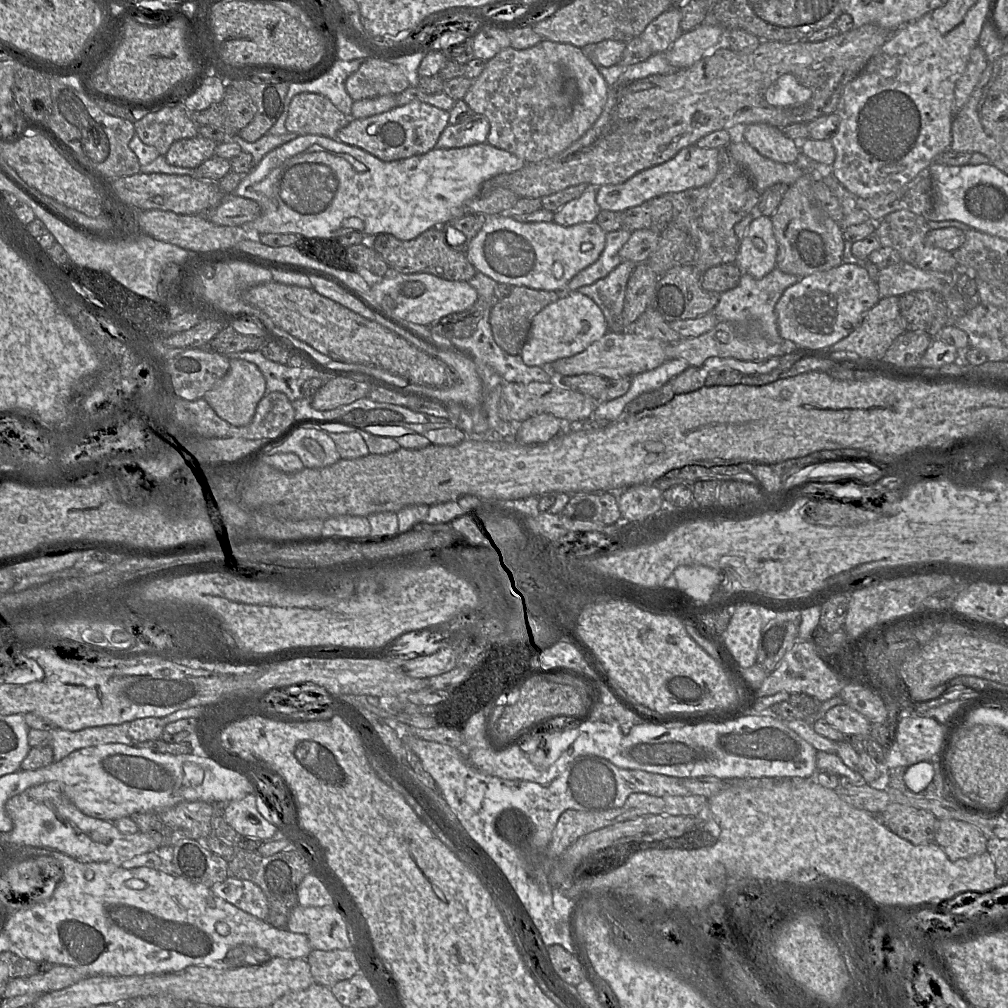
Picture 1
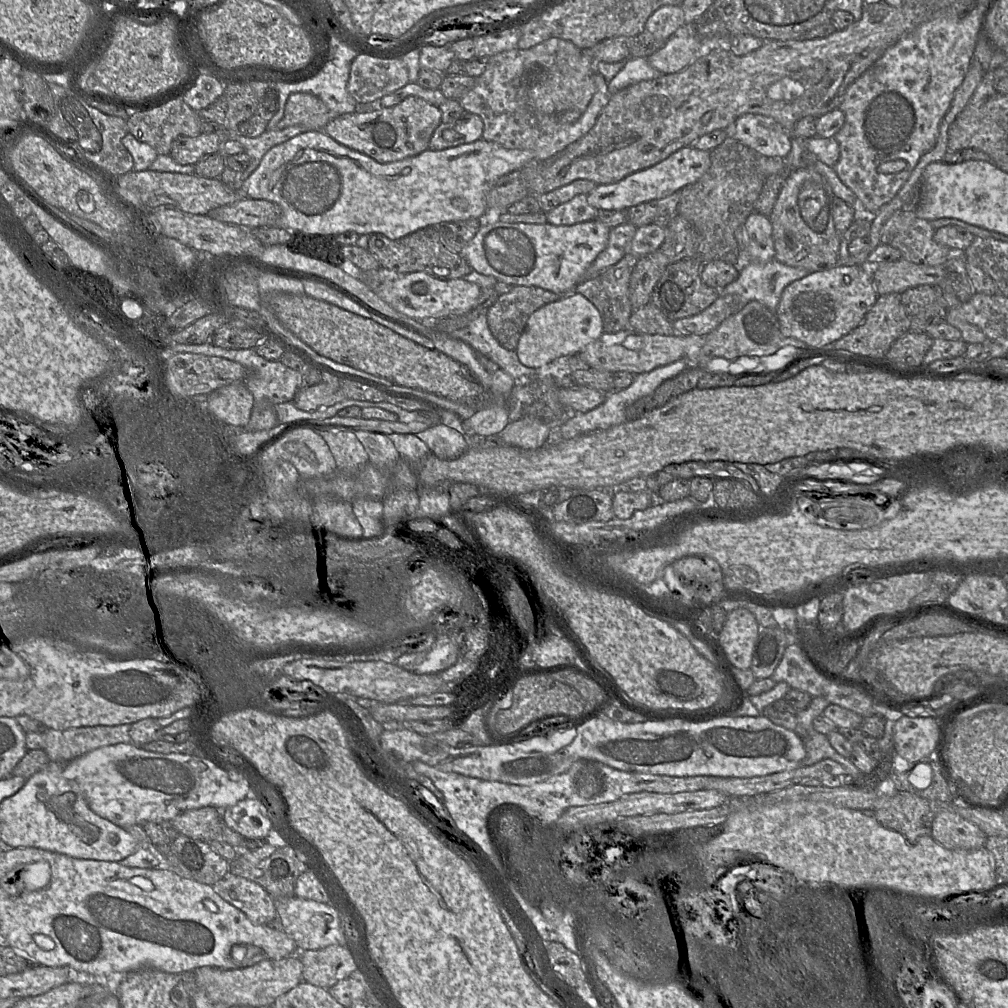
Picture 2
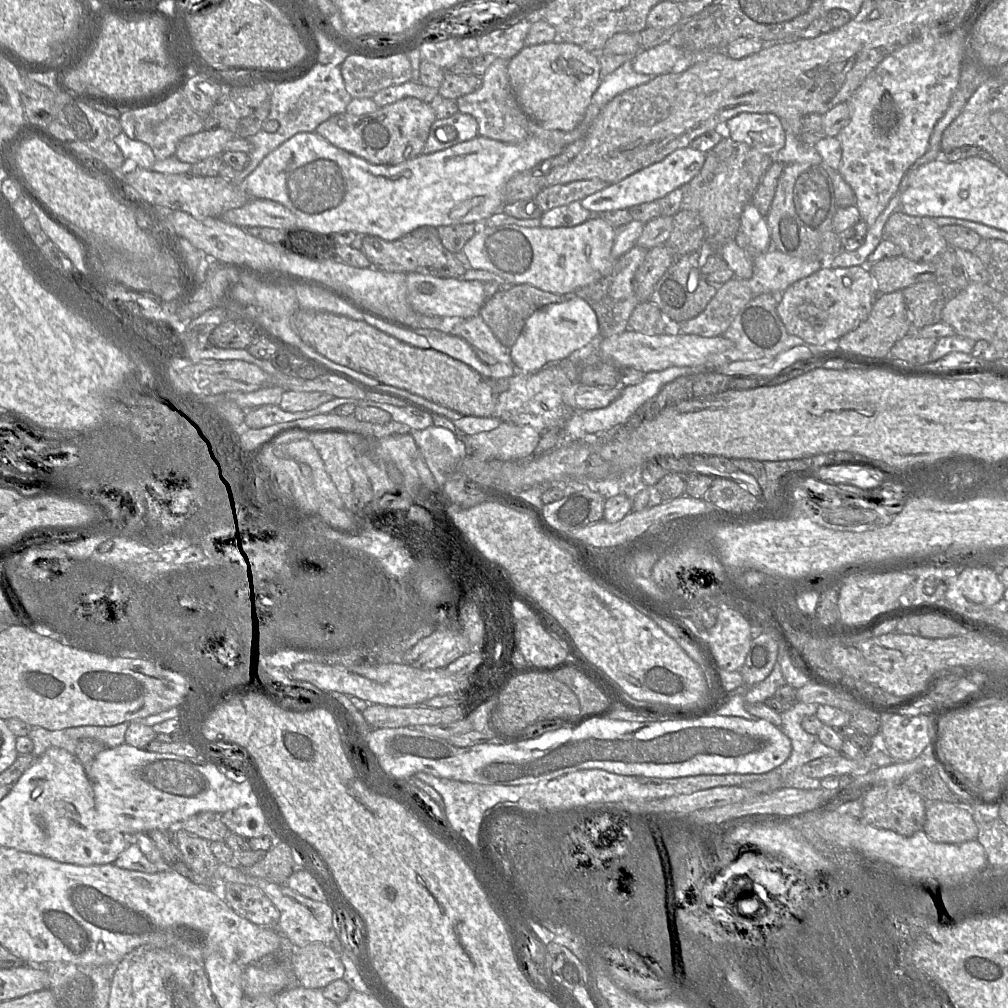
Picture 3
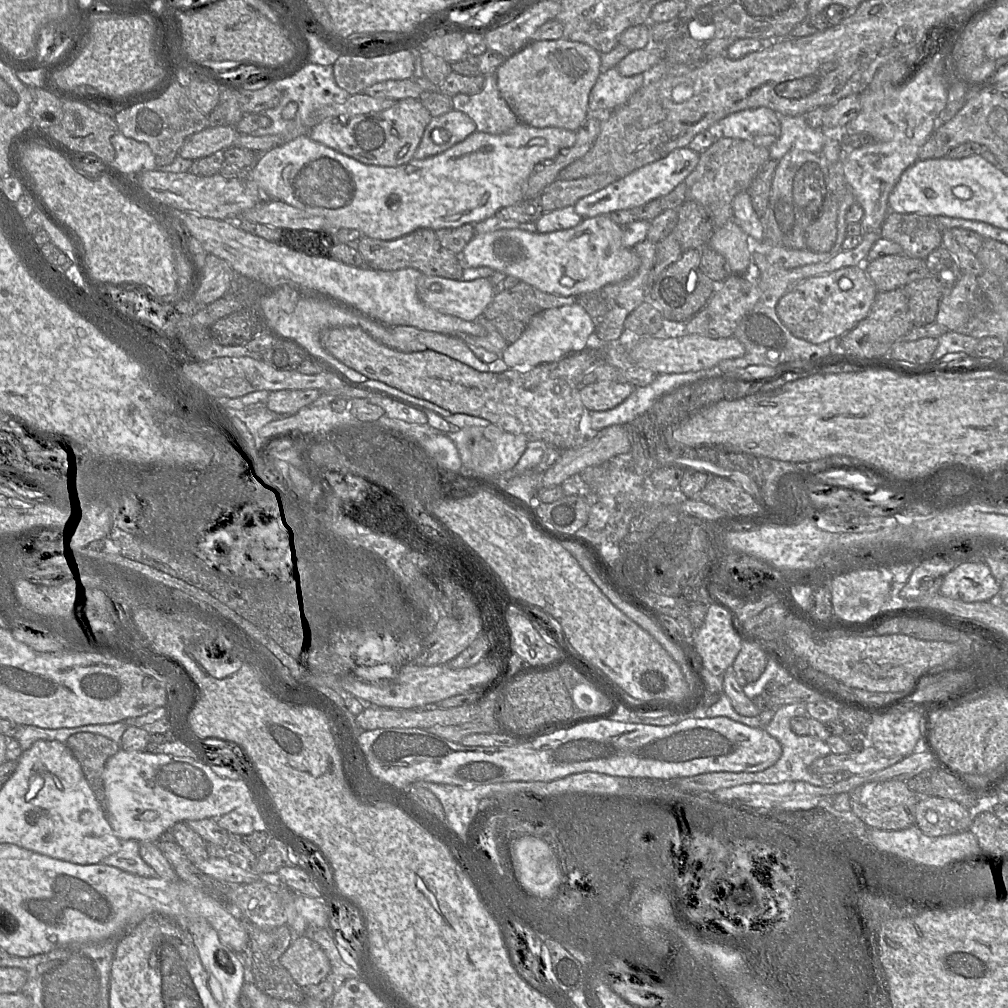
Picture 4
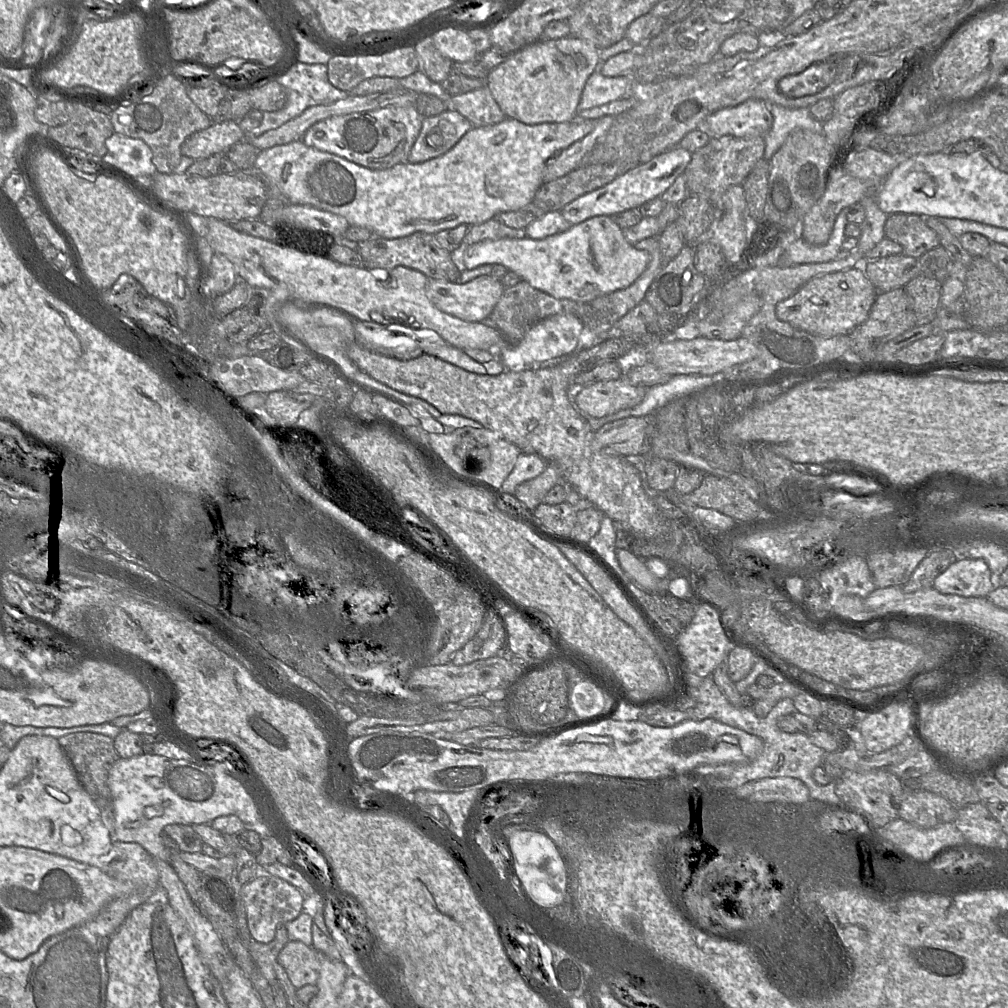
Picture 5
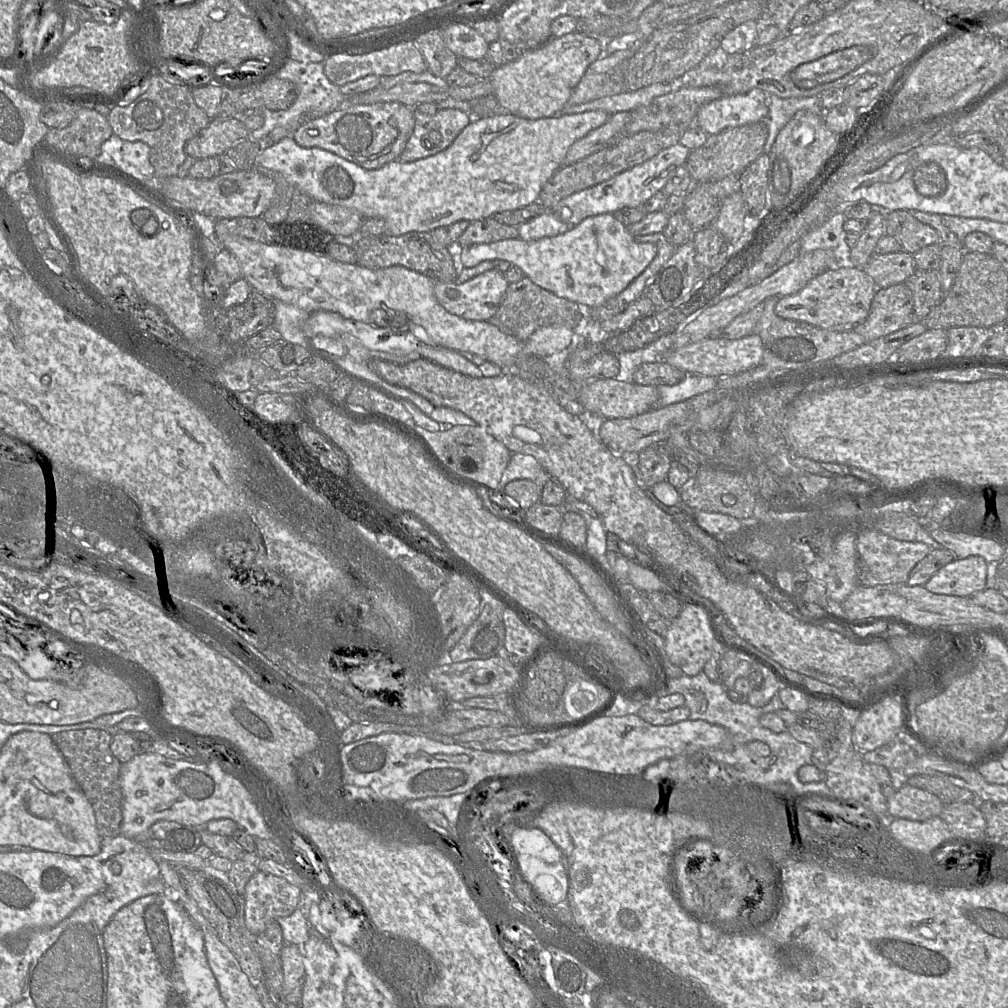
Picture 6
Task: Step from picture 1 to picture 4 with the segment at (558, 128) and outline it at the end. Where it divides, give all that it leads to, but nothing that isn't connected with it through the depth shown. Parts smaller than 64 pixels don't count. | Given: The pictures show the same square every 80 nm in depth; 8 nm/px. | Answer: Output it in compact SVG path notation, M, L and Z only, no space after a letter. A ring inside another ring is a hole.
M496 71L486 75L485 85L479 93L457 94L451 99L453 109L468 115L474 121L476 131L499 135L520 123L500 94Z

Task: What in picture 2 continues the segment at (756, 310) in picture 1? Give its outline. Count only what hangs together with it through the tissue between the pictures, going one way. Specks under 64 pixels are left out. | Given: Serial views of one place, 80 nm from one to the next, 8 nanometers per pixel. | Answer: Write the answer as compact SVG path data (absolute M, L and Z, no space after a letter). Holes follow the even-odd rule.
M775 258L766 262L744 262L736 280L720 290L720 295L733 295L739 299L739 310L750 301L758 301L776 313L783 290L792 282L809 275L804 268L787 266Z

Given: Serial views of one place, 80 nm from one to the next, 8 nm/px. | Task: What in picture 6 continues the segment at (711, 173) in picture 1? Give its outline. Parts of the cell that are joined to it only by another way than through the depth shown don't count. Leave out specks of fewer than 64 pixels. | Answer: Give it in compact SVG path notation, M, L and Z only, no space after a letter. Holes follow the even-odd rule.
M677 143L640 165L562 199L547 211L572 227L588 217L599 214L613 214L623 208L641 207L649 198L663 189L678 167L685 165L689 153L688 148Z

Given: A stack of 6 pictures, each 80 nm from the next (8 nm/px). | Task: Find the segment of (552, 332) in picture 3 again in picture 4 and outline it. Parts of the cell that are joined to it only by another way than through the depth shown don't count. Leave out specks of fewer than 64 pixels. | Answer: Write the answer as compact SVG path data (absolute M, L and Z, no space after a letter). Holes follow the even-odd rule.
M577 302L543 310L534 315L521 336L504 349L500 358L509 369L531 369L541 364L553 363L586 348L588 337L594 332L594 324Z

